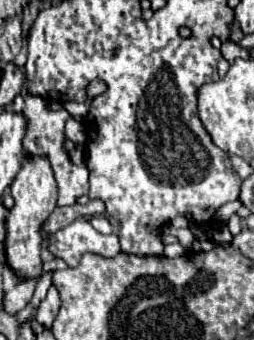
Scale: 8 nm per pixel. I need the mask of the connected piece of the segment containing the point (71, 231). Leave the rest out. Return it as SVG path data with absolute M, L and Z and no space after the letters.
M77 218L77 220L71 222L69 226L61 228L57 234L53 234L53 236L49 238L49 250L51 250L53 256L63 258L71 268L75 268L75 266L79 264L81 256L87 254L87 252L99 254L99 256L103 256L103 258L113 258L113 256L117 256L117 254L121 252L121 248L119 248L119 238L117 238L115 234L105 236L105 234L97 232L97 230L91 226L91 222L85 220L85 218Z

